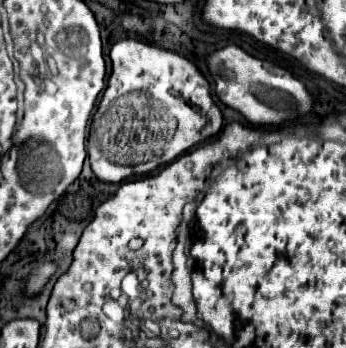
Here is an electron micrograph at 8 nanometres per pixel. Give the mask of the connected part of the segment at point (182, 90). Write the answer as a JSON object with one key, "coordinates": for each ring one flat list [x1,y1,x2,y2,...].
{"coordinates":[[127,38,111,48,111,76,99,108,91,122,89,134,89,158,95,176,103,182,123,182,137,174,147,174,161,164,173,162,179,154,191,146,203,142,205,138,217,134,223,126,223,114,211,98,211,88,205,76,187,58,143,44,139,40]]}

